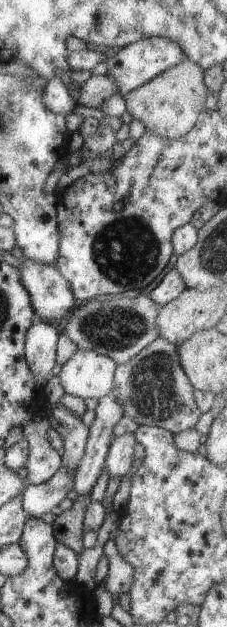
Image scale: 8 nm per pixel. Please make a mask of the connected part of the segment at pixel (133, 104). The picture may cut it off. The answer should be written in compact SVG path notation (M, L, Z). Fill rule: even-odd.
M187 58L170 67L155 79L124 95L127 112L140 121L147 131L164 139L180 139L194 128L205 110L208 89L202 69Z

